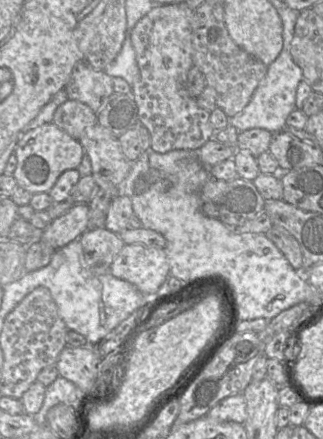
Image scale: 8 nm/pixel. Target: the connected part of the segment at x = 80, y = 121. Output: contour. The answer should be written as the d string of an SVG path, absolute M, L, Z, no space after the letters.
M68 99L56 109L52 122L79 140L87 128L97 123L97 113L78 100Z

